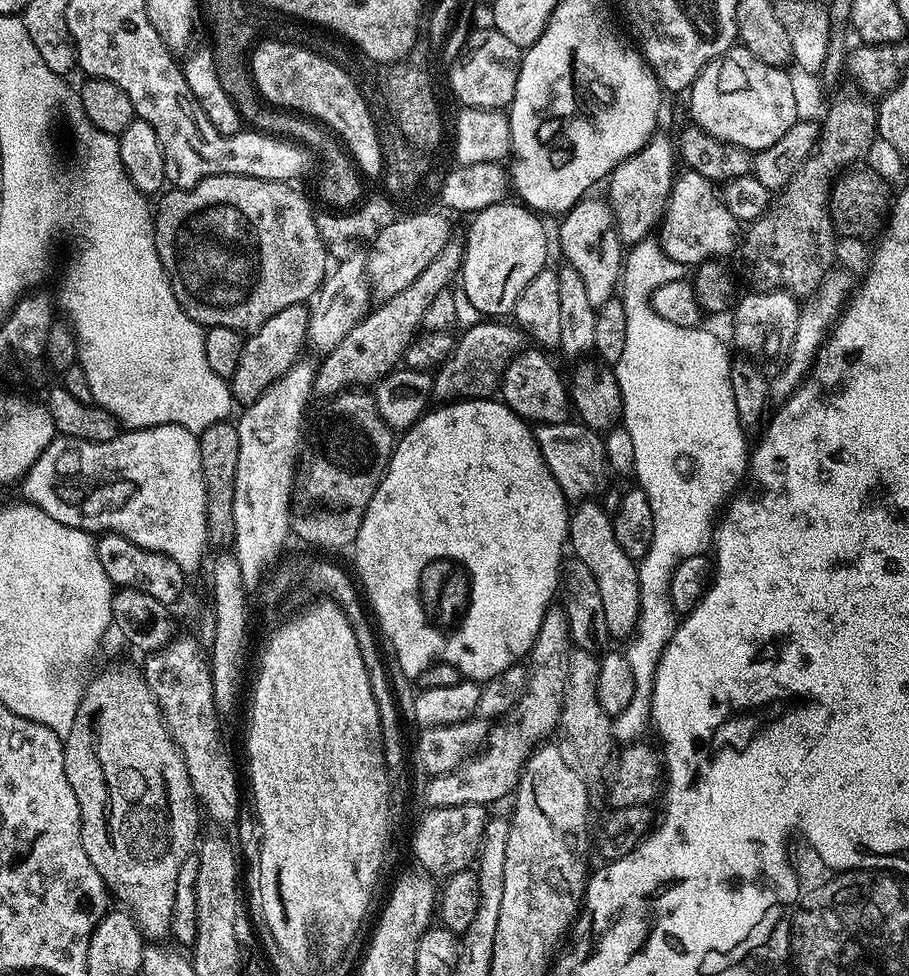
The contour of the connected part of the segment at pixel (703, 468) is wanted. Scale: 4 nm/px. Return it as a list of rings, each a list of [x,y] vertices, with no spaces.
[[[649,238],[631,245],[631,247],[627,249],[626,255],[623,257],[622,299],[626,306],[626,346],[622,349],[622,358],[618,358],[618,362],[614,366],[614,371],[618,378],[618,386],[622,390],[622,402],[624,403],[622,426],[629,432],[634,440],[634,462],[636,463],[634,471],[634,479],[636,478],[635,483],[644,491],[646,498],[650,498],[650,510],[654,510],[654,542],[650,542],[650,550],[646,550],[646,554],[638,561],[638,567],[640,569],[640,622],[639,626],[636,628],[636,635],[632,637],[626,648],[630,668],[634,670],[634,698],[630,700],[630,706],[626,706],[626,710],[622,710],[622,714],[618,714],[612,722],[613,735],[619,743],[621,740],[621,745],[624,746],[639,741],[641,737],[643,737],[640,735],[642,735],[647,728],[649,731],[650,725],[653,723],[652,692],[655,690],[656,671],[659,668],[660,659],[672,635],[676,632],[676,625],[678,623],[678,613],[675,605],[672,604],[672,575],[674,574],[674,570],[686,558],[702,556],[709,551],[710,545],[714,540],[714,529],[718,523],[718,517],[721,515],[725,505],[731,501],[733,496],[737,495],[738,489],[741,487],[740,479],[742,479],[743,476],[745,479],[746,473],[750,468],[750,444],[744,441],[746,429],[744,425],[741,424],[738,418],[738,410],[734,406],[734,390],[730,386],[730,355],[728,356],[727,350],[724,349],[723,342],[720,341],[714,333],[703,332],[703,327],[683,328],[682,326],[676,326],[660,317],[652,308],[652,296],[655,291],[668,282],[681,279],[681,277],[685,275],[685,272],[685,265],[679,264],[674,258],[670,258],[670,255],[664,249],[661,241],[656,238]]]

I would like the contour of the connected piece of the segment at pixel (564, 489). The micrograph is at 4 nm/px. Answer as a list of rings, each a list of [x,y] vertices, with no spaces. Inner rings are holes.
[[[574,420],[566,423],[539,425],[534,432],[541,459],[554,474],[557,489],[567,501],[584,502],[593,499],[606,486],[610,469],[606,463],[603,437]]]

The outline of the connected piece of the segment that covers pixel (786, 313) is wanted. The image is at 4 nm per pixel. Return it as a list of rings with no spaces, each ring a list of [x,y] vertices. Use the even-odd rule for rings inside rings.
[[[783,290],[771,292],[755,291],[743,296],[735,303],[732,315],[732,340],[741,357],[753,364],[769,366],[783,365],[789,358],[789,352],[797,333],[801,305],[797,297]]]

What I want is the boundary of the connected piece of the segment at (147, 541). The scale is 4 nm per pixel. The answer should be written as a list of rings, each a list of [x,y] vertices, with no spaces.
[[[177,424],[124,430],[110,442],[98,442],[97,444],[85,440],[75,440],[69,436],[57,435],[56,439],[50,442],[50,446],[46,446],[46,450],[40,455],[38,462],[34,462],[34,466],[22,481],[22,487],[24,487],[23,499],[27,503],[38,505],[46,514],[50,514],[50,518],[54,518],[54,522],[62,522],[66,526],[77,528],[89,534],[125,536],[130,542],[134,542],[146,550],[161,552],[170,558],[174,558],[174,562],[178,562],[178,566],[182,566],[185,574],[198,571],[200,563],[204,560],[204,551],[209,551],[210,545],[208,543],[208,531],[206,530],[206,482],[202,478],[200,441],[197,433],[186,430]]]

